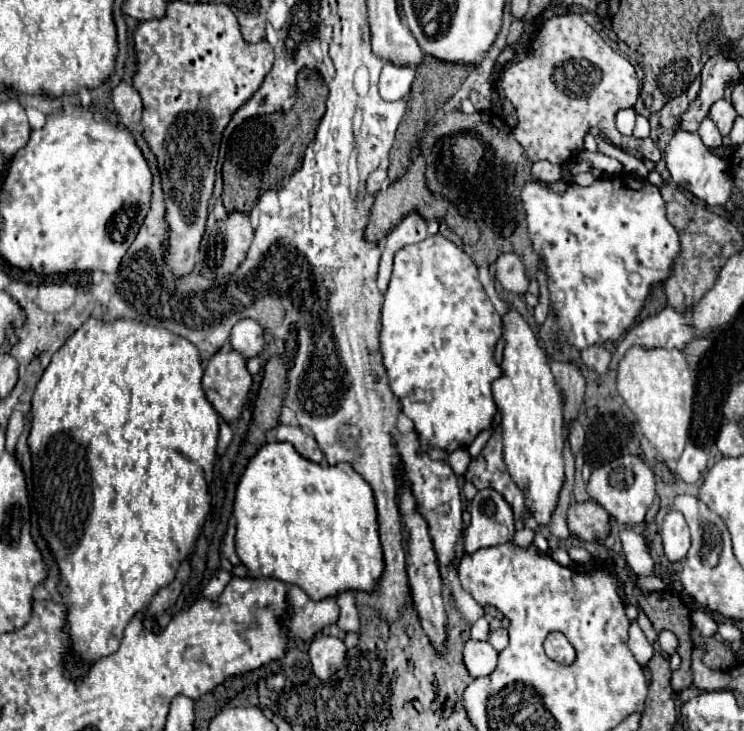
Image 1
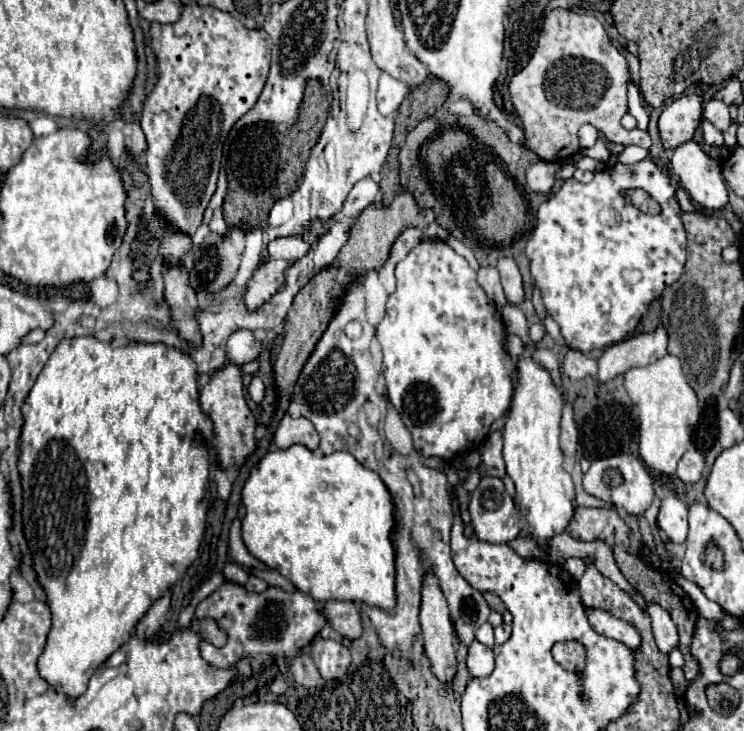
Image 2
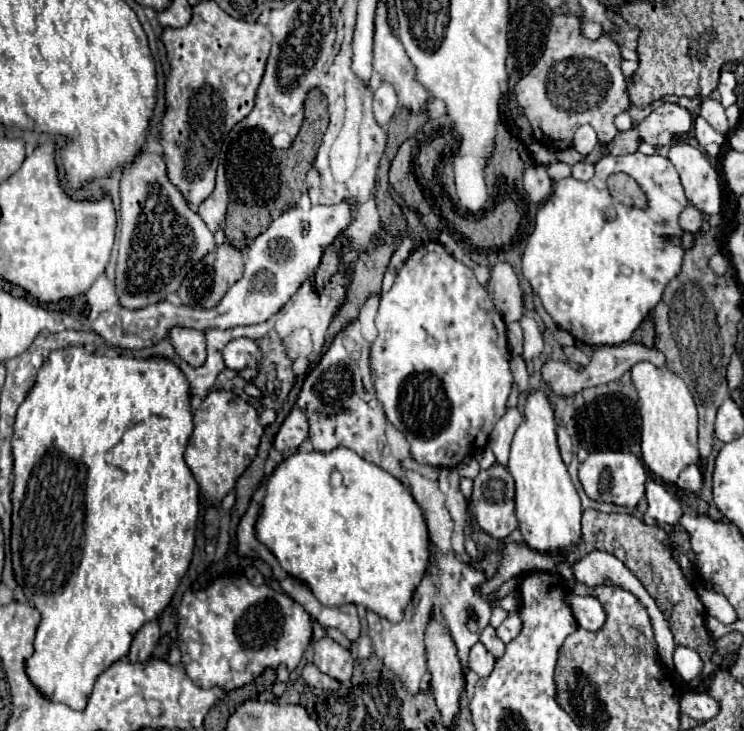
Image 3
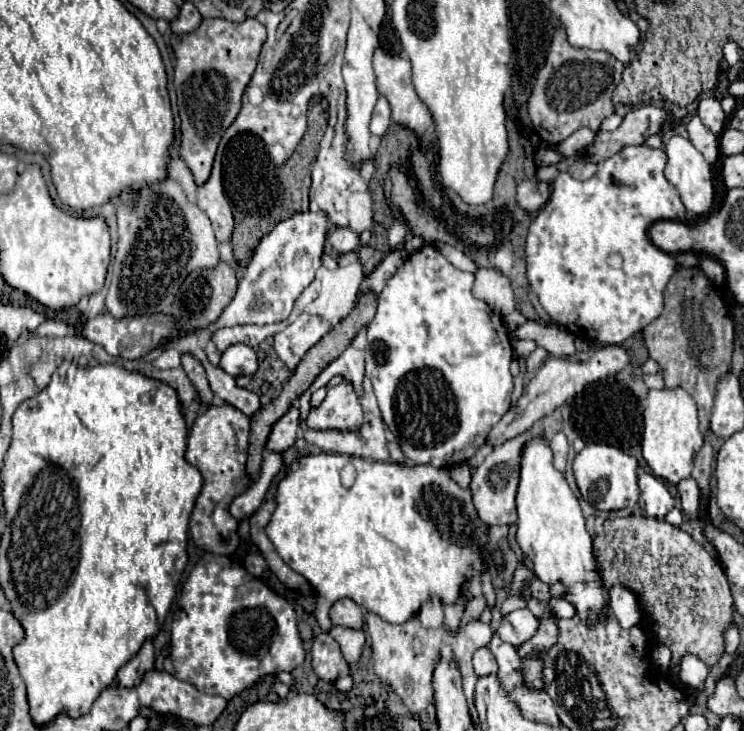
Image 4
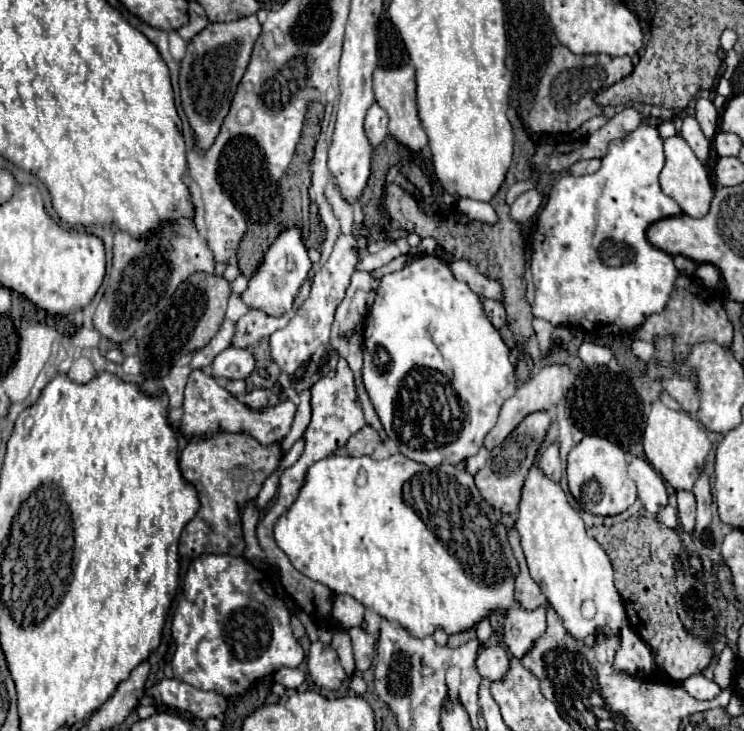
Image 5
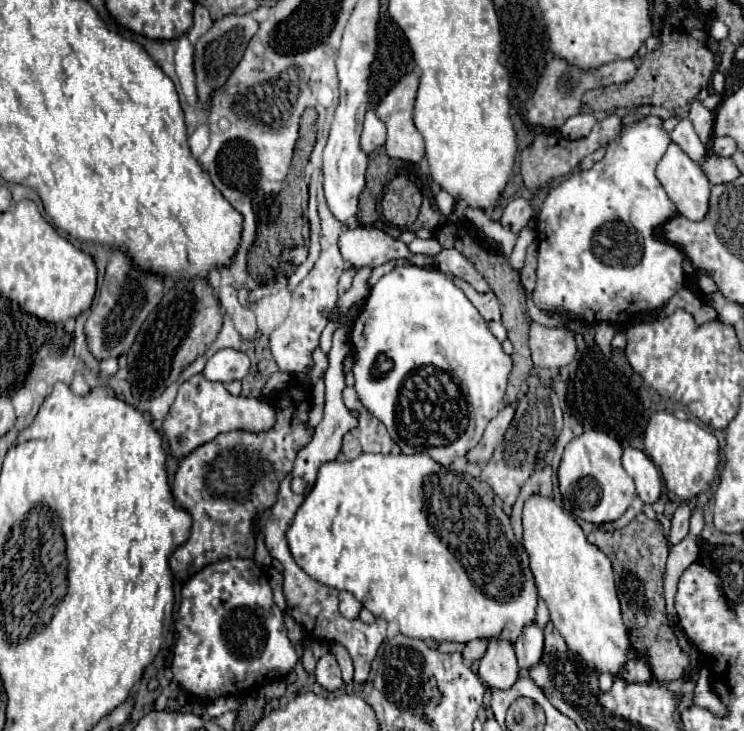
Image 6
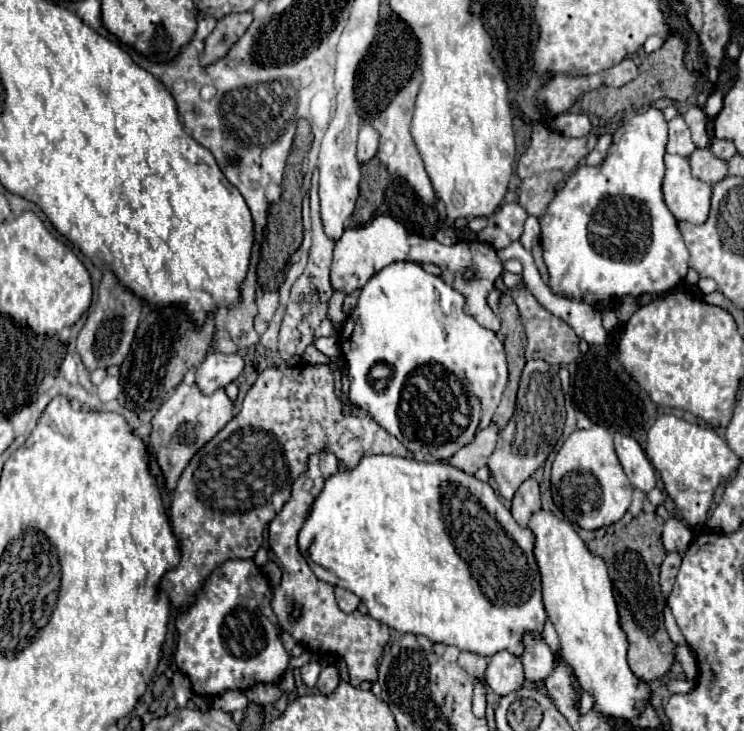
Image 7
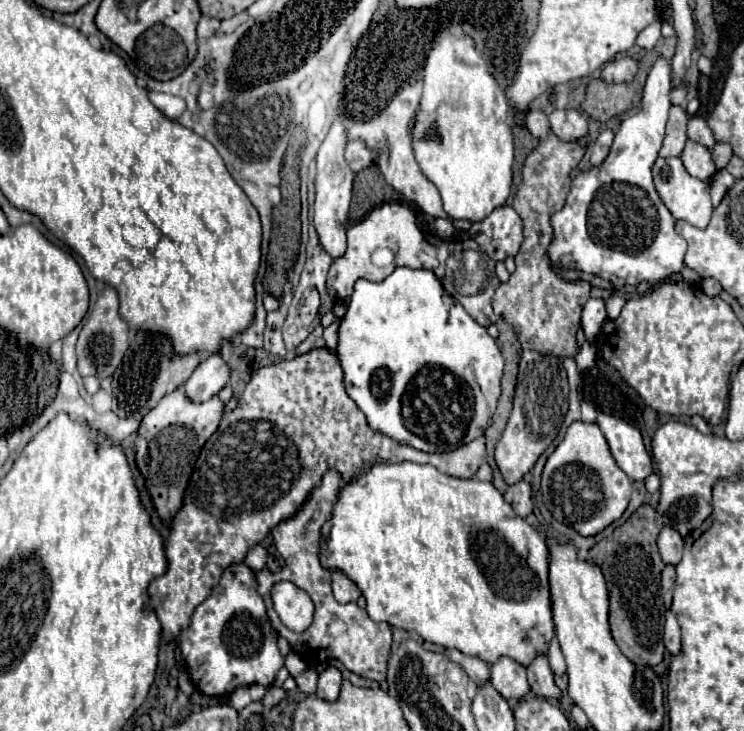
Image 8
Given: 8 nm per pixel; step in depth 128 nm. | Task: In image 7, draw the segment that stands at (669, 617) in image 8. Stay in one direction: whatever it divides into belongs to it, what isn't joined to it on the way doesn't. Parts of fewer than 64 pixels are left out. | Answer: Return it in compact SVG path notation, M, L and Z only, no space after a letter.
M678 646L676 648L676 658L678 658L678 662L682 664L682 668L686 672L686 680L696 682L696 678L698 678L698 664L696 664L694 652L688 646Z

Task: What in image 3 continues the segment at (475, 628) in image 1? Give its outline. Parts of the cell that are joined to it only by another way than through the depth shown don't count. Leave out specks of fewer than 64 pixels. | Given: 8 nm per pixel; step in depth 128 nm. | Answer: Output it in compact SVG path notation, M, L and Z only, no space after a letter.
M486 626L486 628L484 628L484 632L482 632L482 636L480 636L480 642L482 642L496 658L500 658L500 656L504 654L504 642L496 636L496 630L494 630L492 626Z

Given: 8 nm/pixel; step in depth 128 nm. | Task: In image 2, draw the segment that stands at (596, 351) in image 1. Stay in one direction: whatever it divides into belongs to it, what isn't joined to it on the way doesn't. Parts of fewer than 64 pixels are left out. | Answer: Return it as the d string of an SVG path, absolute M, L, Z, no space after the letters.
M568 350L566 358L564 358L564 372L572 378L586 378L586 376L594 376L598 372L598 362L594 358L588 358L582 352L576 350Z

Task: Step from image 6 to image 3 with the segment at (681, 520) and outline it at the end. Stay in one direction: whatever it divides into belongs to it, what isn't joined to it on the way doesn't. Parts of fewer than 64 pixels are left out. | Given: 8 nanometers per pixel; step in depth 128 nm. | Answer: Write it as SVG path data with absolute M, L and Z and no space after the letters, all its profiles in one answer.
M690 464L688 468L684 468L678 476L678 482L676 482L680 488L684 490L690 490L690 492L698 492L700 486L702 486L702 472L700 472L700 466L698 464Z

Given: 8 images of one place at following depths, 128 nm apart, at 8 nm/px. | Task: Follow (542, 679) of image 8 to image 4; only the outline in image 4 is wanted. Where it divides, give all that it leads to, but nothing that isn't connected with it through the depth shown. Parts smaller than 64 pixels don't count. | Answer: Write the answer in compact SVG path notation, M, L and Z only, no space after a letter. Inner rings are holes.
M552 598L548 606L550 606L550 610L552 610L558 618L572 618L572 616L576 614L576 610L572 608L572 604L566 602L566 600L556 600L556 598ZM522 608L522 610L510 612L508 616L502 618L496 634L504 642L508 642L512 646L520 646L524 640L528 640L530 636L536 634L536 628L538 628L536 616L528 608Z

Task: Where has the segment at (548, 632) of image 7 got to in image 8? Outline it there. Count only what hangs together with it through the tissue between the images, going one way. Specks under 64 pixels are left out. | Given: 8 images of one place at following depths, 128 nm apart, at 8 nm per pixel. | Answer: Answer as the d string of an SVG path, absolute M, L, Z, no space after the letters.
M554 636L552 642L550 642L550 648L548 648L548 662L550 662L550 668L554 674L564 674L566 672L566 664L564 664L564 656L560 652L560 646L558 646L558 638Z

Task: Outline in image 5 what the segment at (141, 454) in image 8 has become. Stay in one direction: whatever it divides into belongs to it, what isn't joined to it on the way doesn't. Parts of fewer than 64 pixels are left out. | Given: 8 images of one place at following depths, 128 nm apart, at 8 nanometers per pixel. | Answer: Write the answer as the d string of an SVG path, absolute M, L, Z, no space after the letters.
M192 370L188 376L186 392L184 392L184 416L182 416L182 430L188 436L212 436L216 430L226 432L246 432L256 438L262 446L272 446L282 442L282 438L290 432L294 420L296 404L288 398L266 406L264 410L250 410L238 398L234 398L226 388L218 384L208 372Z

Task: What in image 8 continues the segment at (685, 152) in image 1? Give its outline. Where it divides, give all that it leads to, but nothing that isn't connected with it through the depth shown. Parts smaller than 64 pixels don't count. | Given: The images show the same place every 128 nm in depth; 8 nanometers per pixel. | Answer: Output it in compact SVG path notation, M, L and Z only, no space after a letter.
M658 158L654 164L654 184L656 190L666 204L666 208L672 212L676 220L684 220L696 228L706 228L710 222L712 214L712 202L710 202L710 192L708 192L708 182L702 182L698 178L692 178L680 158Z

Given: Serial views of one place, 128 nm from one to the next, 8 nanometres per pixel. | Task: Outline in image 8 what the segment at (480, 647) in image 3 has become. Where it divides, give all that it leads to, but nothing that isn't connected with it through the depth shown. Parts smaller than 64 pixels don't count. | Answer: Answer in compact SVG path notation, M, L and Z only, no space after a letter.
M502 656L492 664L490 684L506 700L522 700L526 692L530 692L530 686L526 682L526 668L508 656Z

